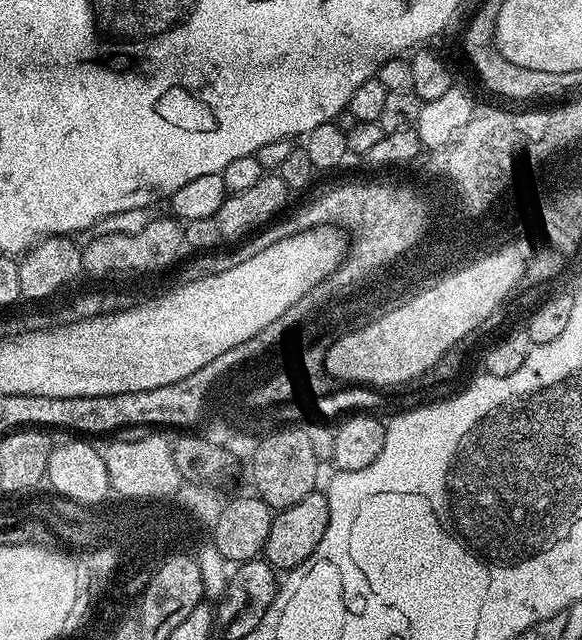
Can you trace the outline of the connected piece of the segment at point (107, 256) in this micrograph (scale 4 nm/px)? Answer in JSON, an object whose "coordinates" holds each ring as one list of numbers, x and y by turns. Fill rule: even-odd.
{"coordinates":[[157,216,155,219,153,219,152,222,141,225,137,230,140,230,137,232,137,234,130,234,134,232,124,232,128,234,108,234,105,236,105,238,94,239,93,242,90,243,88,247,85,245,83,249,81,249,81,268,83,273,85,275,93,274,93,276,96,278,104,278,107,276,107,274,152,274,155,272,155,270,166,269,167,266,170,265,171,262,174,261,175,258,179,256,179,254,182,254,182,247,184,244,184,231,182,229,181,223,177,221,177,219,171,216,165,216,165,218,163,218,163,216]]}

